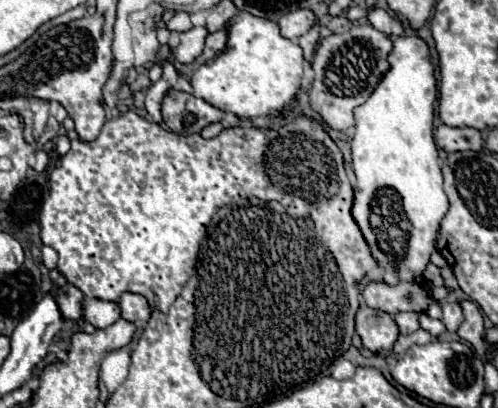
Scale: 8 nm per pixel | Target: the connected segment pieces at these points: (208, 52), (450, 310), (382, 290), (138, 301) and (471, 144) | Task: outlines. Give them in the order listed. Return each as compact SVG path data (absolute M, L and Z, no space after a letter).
M222 28L222 30L214 32L214 34L208 34L208 38L206 38L206 46L204 46L204 52L202 52L202 56L200 56L196 62L202 64L202 62L212 60L212 58L218 56L224 48L226 48L226 28Z
M444 302L442 310L444 310L444 316L442 316L444 326L448 328L448 332L456 332L458 326L462 324L462 318L464 318L460 304L458 302Z
M370 282L364 292L362 292L366 304L370 308L382 310L390 316L396 316L398 312L414 310L414 312L424 312L428 308L428 302L432 300L430 288L428 286L418 286L418 284L398 284L398 286L388 286L382 282Z
M124 292L118 300L118 306L122 310L122 318L132 324L146 324L150 318L150 306L144 296Z
M438 126L434 130L436 146L444 152L462 152L462 150L482 150L482 136L474 128L450 128Z

